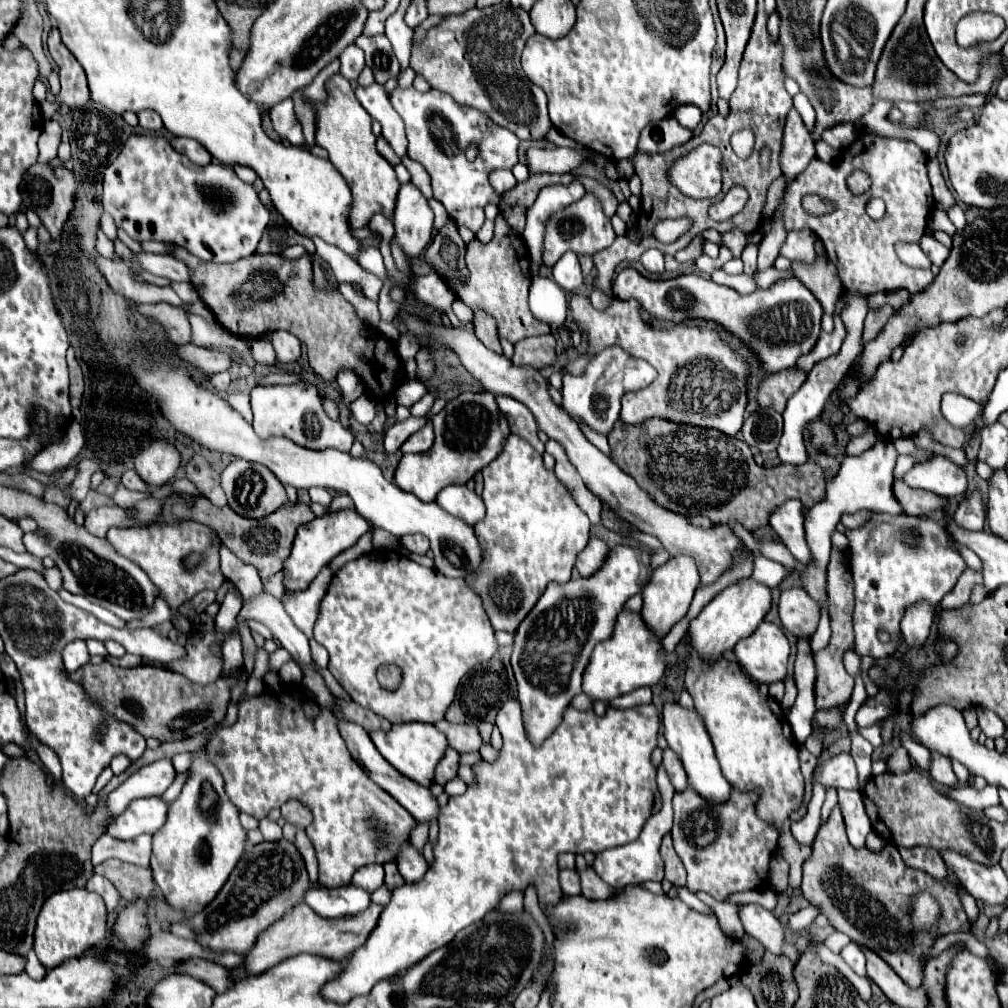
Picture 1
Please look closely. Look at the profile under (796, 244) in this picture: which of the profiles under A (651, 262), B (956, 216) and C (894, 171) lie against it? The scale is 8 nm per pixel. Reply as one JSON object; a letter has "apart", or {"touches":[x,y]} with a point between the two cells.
{"A":"apart","B":"apart","C":{"touches":[806,229]}}

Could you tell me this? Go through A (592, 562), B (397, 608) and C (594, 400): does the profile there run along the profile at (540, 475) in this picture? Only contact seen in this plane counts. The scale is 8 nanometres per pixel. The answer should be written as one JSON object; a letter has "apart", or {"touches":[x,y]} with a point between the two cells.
{"A":{"touches":[579,554]},"B":{"touches":[482,603]},"C":"apart"}

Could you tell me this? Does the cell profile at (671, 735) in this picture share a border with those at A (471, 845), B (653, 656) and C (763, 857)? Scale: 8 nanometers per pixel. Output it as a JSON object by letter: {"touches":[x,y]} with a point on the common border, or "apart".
{"A":{"touches":[660,722]},"B":"apart","C":{"touches":[708,799]}}

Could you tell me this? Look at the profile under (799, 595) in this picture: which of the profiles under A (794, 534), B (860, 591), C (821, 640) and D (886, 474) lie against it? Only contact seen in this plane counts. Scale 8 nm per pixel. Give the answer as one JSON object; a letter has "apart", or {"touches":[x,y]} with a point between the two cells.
{"A":"apart","B":"apart","C":{"touches":[818,622]},"D":{"touches":[810,598]}}

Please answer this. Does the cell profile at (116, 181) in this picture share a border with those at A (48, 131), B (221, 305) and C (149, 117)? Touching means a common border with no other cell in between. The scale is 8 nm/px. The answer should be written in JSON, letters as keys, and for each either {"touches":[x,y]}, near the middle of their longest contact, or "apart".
{"A":"apart","B":{"touches":[210,260]},"C":{"touches":[149,131]}}

